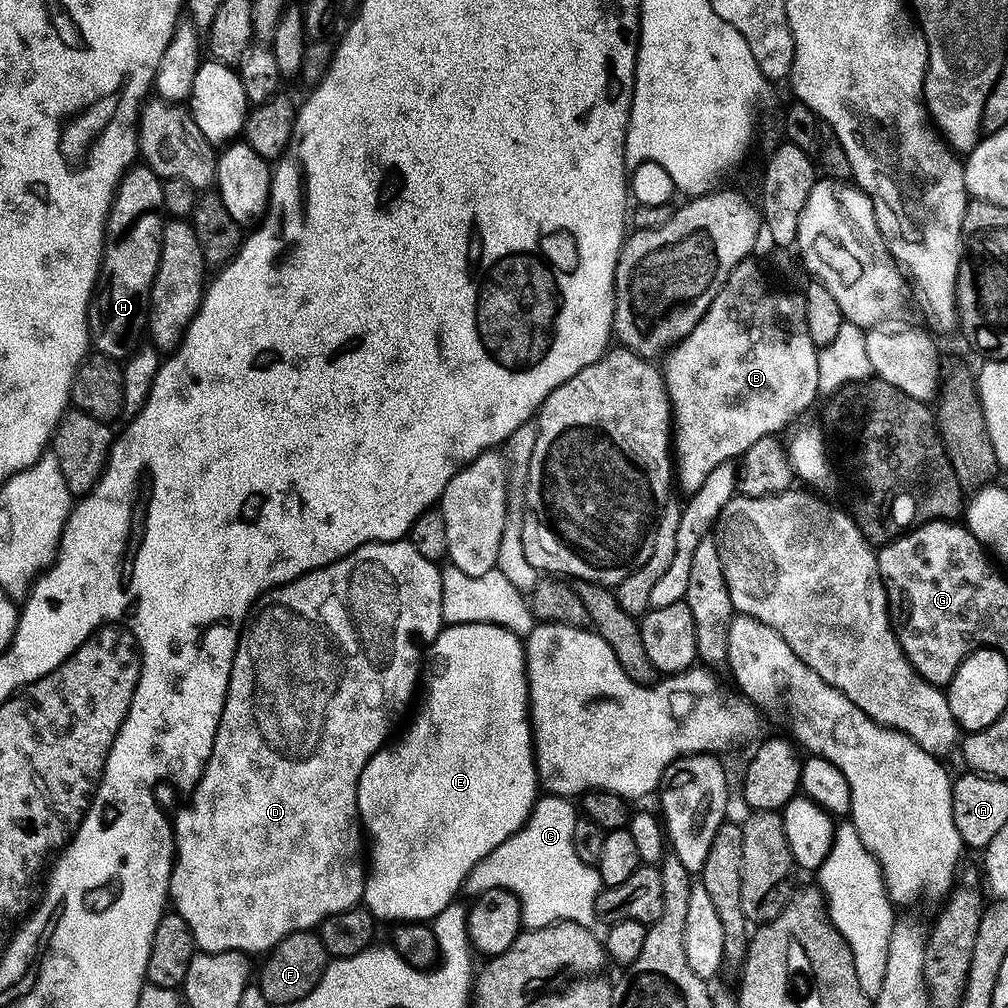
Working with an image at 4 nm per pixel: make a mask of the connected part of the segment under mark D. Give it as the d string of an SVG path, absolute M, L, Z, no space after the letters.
M407 539L385 540L374 544L364 544L361 548L354 549L349 556L344 556L340 560L334 561L333 564L327 564L318 570L308 572L304 576L284 584L281 588L272 588L256 601L254 611L247 617L240 634L240 640L236 643L236 653L232 659L232 669L230 670L228 693L224 699L222 718L218 722L218 730L216 731L208 765L204 767L204 772L200 775L200 780L195 788L191 789L190 796L192 796L192 801L177 816L174 816L174 863L172 865L172 877L168 883L168 894L171 907L184 919L186 926L190 926L192 937L199 951L242 952L245 954L260 952L259 954L267 954L275 948L278 942L282 942L282 938L286 938L292 932L307 932L315 929L326 918L330 918L347 908L355 908L361 903L366 879L366 840L362 835L360 811L358 810L358 778L362 774L366 762L370 762L372 755L385 747L386 741L389 739L387 736L388 731L392 728L392 723L399 718L400 711L411 702L412 691L416 688L416 679L419 676L421 679L422 676L422 661L425 659L426 649L444 624L444 619L442 618L442 578L440 573L441 569L433 561L422 558L422 554L418 554L418 550L414 550L414 546L409 544Z

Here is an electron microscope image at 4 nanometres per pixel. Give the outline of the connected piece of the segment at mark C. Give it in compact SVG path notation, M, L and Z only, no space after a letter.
M541 795L523 827L506 842L502 842L501 846L495 847L470 872L465 880L465 893L468 892L469 897L474 898L488 889L510 890L520 902L521 923L527 929L541 928L559 921L572 921L575 925L592 928L598 918L596 900L603 884L600 872L593 865L584 863L574 848L574 826L577 817L577 807L567 797Z

